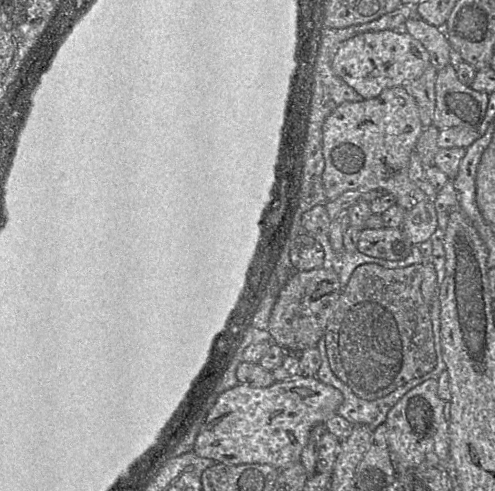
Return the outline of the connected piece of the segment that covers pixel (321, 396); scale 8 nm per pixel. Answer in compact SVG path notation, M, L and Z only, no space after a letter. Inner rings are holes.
M317 377L275 382L266 388L239 384L216 397L193 452L217 464L266 464L282 470L300 461L312 429L337 415L342 402L342 393Z

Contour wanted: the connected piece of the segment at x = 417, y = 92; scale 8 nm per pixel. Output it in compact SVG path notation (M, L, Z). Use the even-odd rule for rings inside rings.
M430 66L420 78L403 86L415 98L419 108L419 116L424 127L433 126L433 115L436 106L436 76L436 68Z

